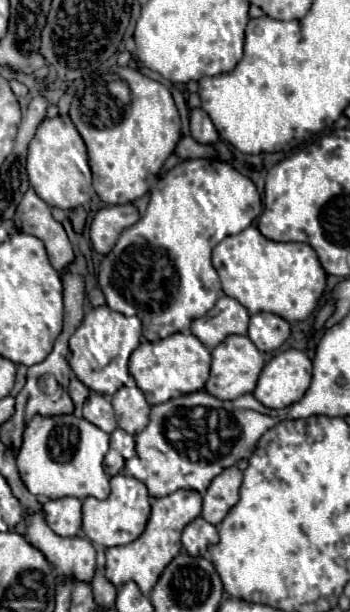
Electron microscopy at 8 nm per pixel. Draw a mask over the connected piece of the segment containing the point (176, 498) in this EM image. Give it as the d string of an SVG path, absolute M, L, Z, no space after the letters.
M185 489L165 495L165 497L159 497L159 499L153 499L151 515L149 515L145 531L129 545L105 549L105 559L107 559L105 577L107 577L107 581L111 581L115 587L125 585L127 581L135 581L139 585L141 593L149 595L153 585L157 583L159 575L163 573L163 569L181 551L179 537L181 537L183 527L201 515L201 501L203 499L197 491L185 491Z

